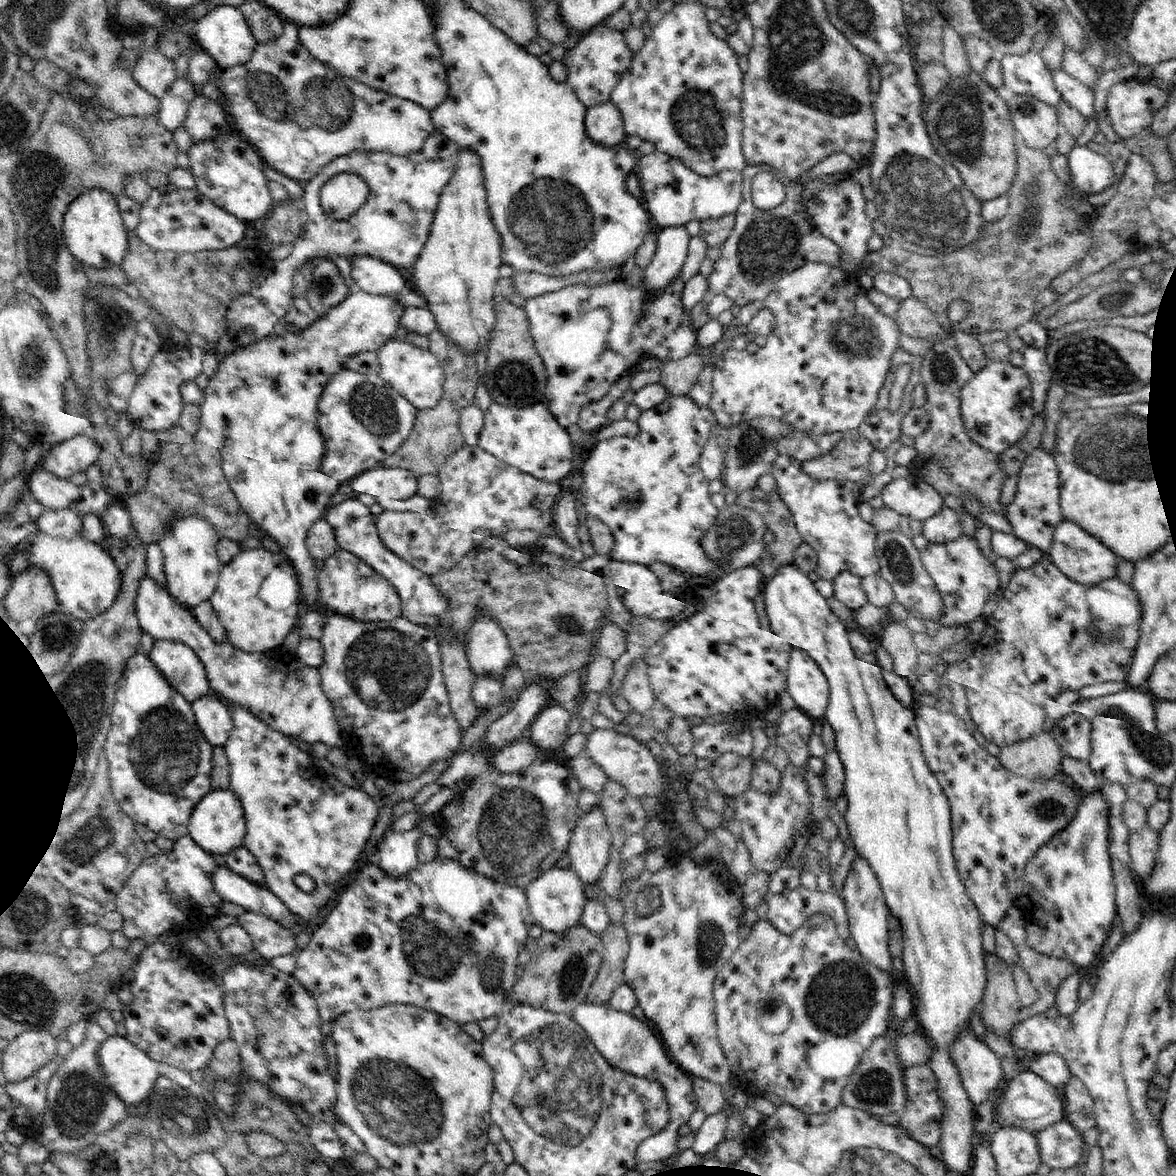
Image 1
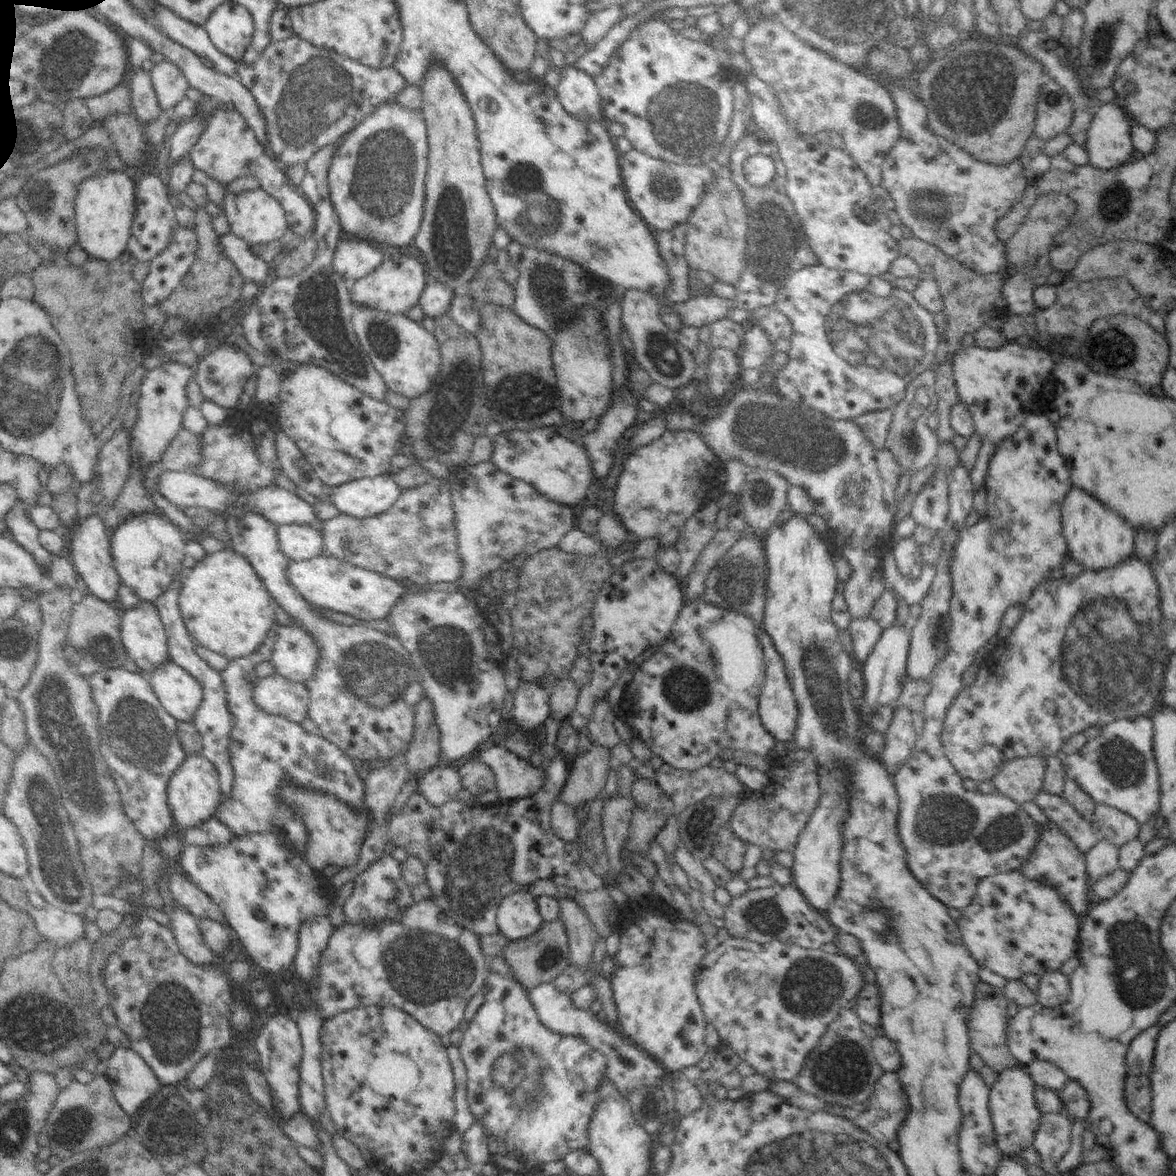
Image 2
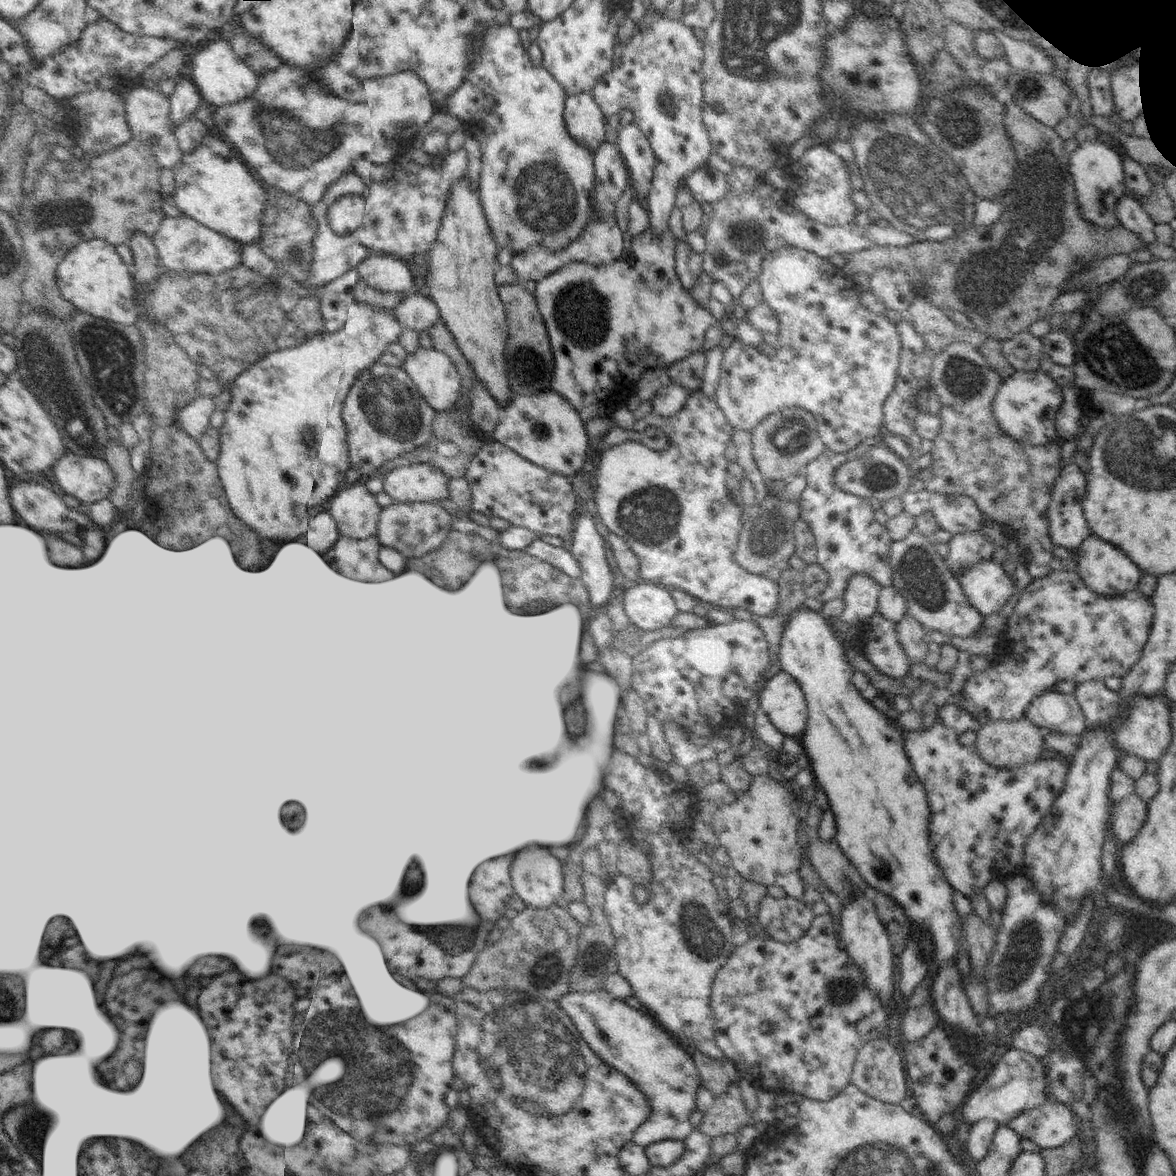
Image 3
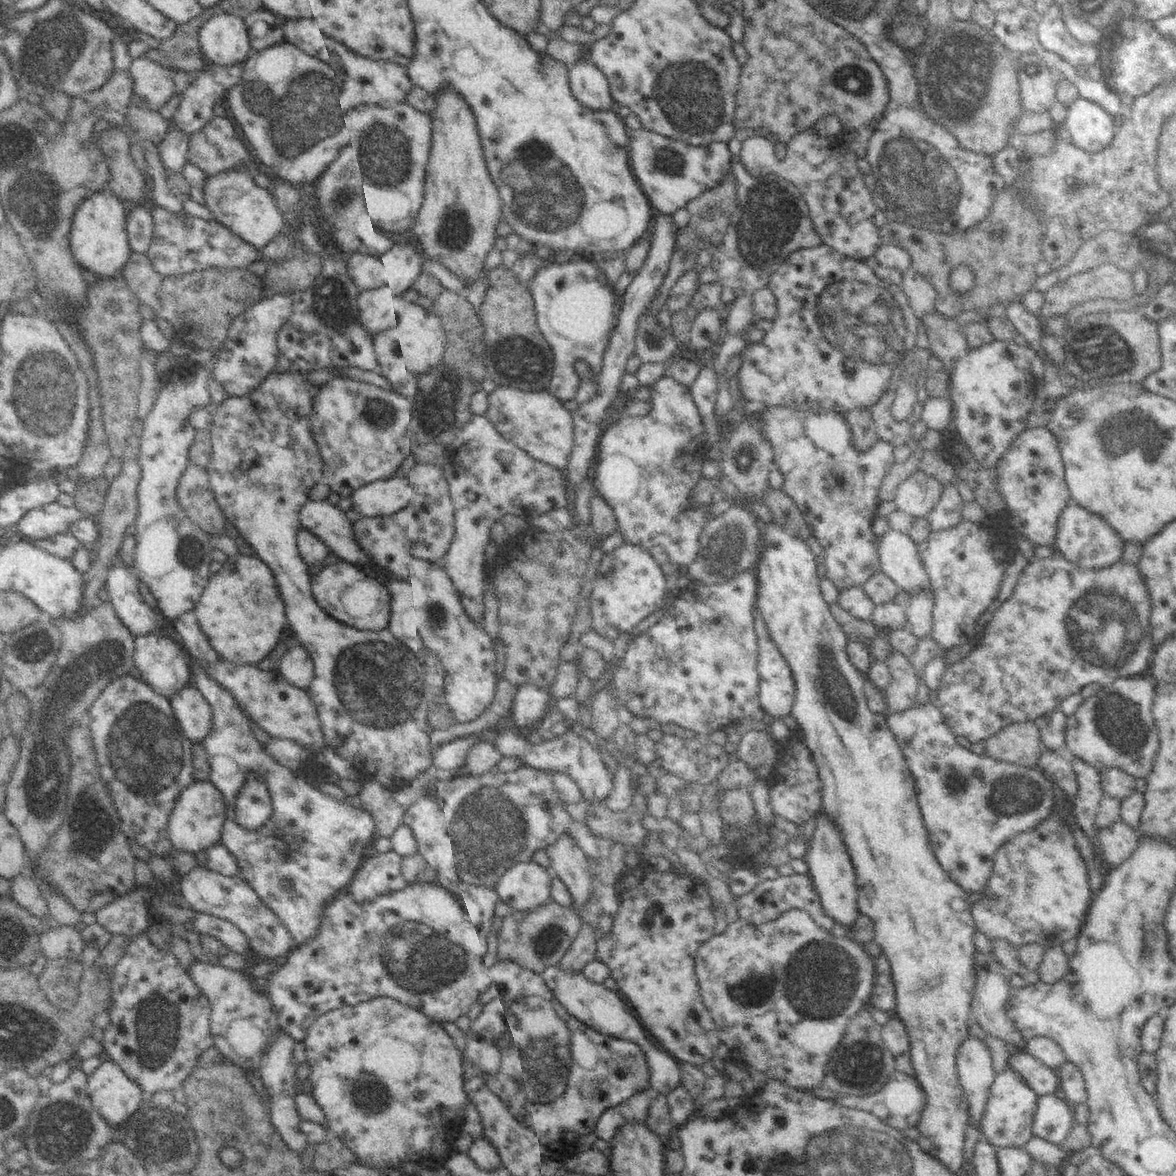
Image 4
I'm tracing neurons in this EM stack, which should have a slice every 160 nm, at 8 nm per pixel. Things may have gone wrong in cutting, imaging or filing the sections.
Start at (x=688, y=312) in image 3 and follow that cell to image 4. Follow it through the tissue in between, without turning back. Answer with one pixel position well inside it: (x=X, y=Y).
(x=575, y=307)

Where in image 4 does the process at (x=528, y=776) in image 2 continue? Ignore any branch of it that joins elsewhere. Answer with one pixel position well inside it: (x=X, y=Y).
(x=582, y=761)

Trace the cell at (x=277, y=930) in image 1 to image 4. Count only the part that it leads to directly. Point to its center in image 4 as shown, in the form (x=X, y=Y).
(x=224, y=929)

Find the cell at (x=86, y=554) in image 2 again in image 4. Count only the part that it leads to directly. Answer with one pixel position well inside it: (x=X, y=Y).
(x=123, y=586)

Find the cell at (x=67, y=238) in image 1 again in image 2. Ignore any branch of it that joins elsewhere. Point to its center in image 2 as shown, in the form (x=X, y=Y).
(x=105, y=204)

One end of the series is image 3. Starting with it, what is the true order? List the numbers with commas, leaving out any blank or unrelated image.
3, 1, 4, 2

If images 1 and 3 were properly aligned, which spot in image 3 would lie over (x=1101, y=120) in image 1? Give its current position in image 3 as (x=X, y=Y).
(x=1106, y=101)

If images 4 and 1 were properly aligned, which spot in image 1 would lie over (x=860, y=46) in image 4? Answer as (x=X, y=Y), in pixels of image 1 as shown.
(x=864, y=72)

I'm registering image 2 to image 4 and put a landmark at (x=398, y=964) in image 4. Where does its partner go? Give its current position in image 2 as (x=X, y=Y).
(x=396, y=972)

